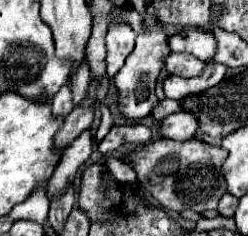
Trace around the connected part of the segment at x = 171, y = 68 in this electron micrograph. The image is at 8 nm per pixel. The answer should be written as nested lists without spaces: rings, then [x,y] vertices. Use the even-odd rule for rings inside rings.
[[[172,52],[164,60],[164,68],[166,68],[168,74],[190,78],[190,76],[196,76],[204,70],[204,62],[198,60],[198,58],[192,58],[192,54],[174,54]]]

